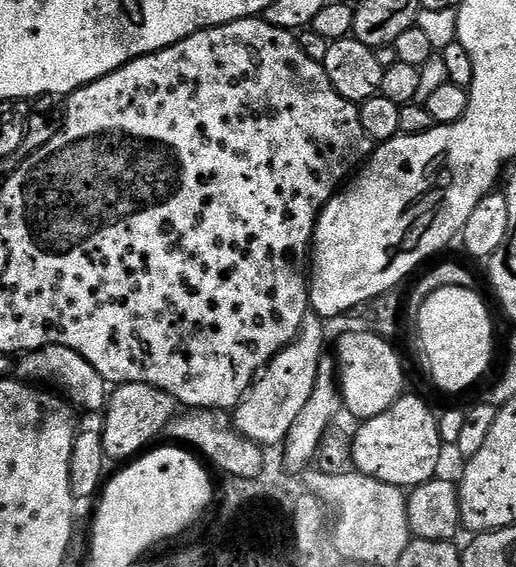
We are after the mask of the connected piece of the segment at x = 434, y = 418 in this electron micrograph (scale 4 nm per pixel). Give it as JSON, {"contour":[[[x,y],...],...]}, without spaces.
{"contour":[[[405,394],[382,414],[363,421],[361,428],[354,432],[352,441],[352,459],[355,471],[366,474],[370,478],[376,478],[378,482],[398,486],[405,490],[411,490],[424,484],[427,480],[437,479],[440,468],[440,422],[437,413],[432,413],[432,408],[420,396]]]}

